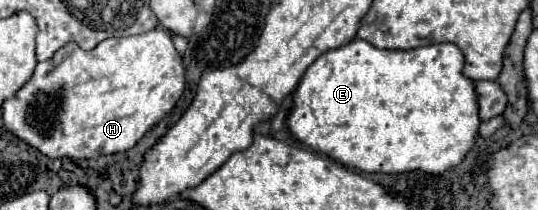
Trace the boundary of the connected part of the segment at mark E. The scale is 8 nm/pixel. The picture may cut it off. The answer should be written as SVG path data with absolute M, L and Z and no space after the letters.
M355 37L351 43L339 47L339 49L331 49L327 53L323 53L303 75L301 83L297 85L295 93L293 93L293 107L287 115L287 127L291 131L291 135L305 147L313 149L315 153L327 155L331 159L335 159L337 163L345 165L345 167L353 167L359 171L367 171L367 173L409 173L409 171L425 171L425 173L445 173L447 169L459 165L463 161L463 157L467 155L467 151L473 147L481 119L479 119L479 107L477 107L477 95L475 95L475 87L473 81L467 79L463 73L463 53L457 45L453 43L439 43L439 45L427 45L427 47L417 47L417 49L409 49L409 51L389 51L389 49L377 49L375 45Z

